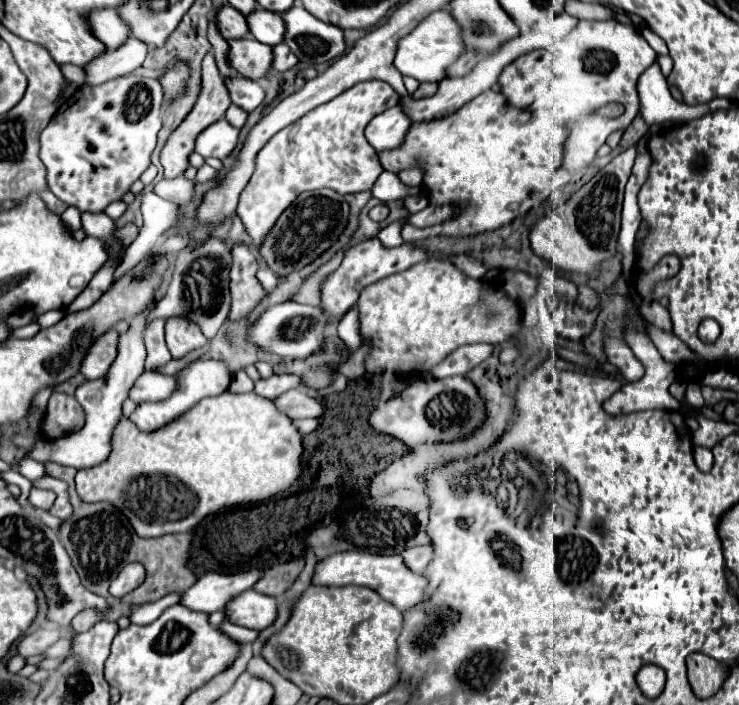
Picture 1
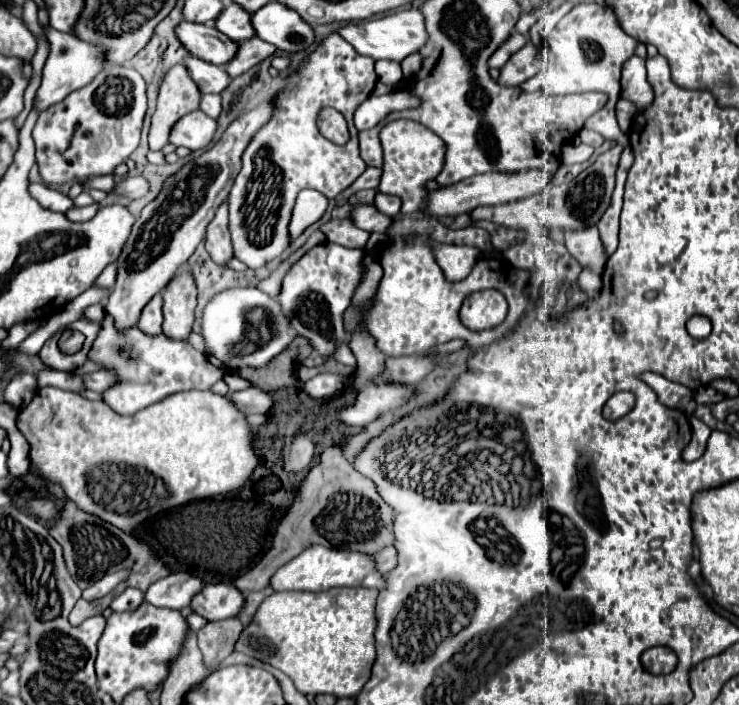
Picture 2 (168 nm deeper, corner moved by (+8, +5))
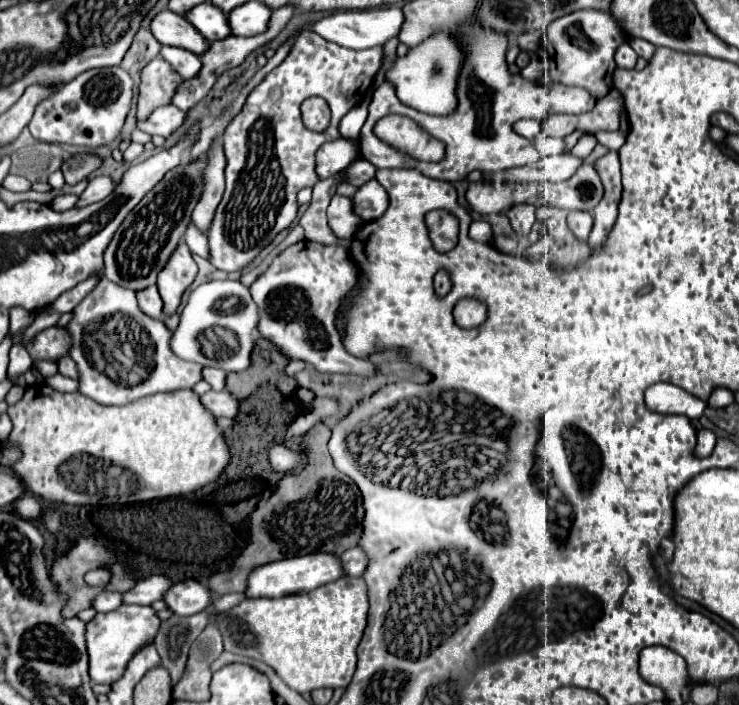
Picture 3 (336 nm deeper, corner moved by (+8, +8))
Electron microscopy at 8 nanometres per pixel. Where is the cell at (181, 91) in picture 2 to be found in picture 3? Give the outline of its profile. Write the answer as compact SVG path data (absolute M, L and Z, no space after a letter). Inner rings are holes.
M161 58L151 60L141 72L141 84L139 84L141 94L137 102L137 120L147 120L153 108L169 106L181 82L183 78L177 72L173 72L169 62Z

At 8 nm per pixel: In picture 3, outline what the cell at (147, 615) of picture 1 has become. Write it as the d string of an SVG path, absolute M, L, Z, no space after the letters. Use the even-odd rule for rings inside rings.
M103 592L93 602L93 608L97 612L111 612L111 610L117 610L119 606L121 606L121 594L119 592Z

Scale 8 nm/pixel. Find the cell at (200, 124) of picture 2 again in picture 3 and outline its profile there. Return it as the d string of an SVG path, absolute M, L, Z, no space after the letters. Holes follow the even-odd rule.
M161 106L149 116L147 122L139 122L137 128L153 136L157 134L157 136L167 138L185 124L185 118L187 118L187 112L179 110L177 106Z

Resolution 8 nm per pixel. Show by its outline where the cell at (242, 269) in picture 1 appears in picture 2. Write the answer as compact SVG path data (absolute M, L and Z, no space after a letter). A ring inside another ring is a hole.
M227 201L219 205L213 221L207 225L205 233L205 249L211 259L219 265L225 265L227 259L233 257L233 249L229 247L229 229L227 229Z

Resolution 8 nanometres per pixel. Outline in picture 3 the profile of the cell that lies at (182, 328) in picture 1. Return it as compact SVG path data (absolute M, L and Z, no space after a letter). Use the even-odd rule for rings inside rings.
M181 242L177 246L177 250L173 252L173 256L169 258L169 264L161 270L161 274L157 278L159 294L165 302L165 306L163 306L165 316L173 316L177 312L185 290L195 280L195 274L197 274L197 264L195 264L187 244Z

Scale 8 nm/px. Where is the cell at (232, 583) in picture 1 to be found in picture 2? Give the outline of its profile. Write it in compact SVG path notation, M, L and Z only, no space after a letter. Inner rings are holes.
M171 573L159 581L155 581L145 591L145 601L155 607L167 609L183 609L191 603L191 597L203 587L201 579L193 579L193 575L185 573Z

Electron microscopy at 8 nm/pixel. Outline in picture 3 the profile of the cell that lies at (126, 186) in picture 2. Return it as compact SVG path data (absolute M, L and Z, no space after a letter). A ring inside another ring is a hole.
M95 176L95 178L91 178L91 180L89 180L87 190L79 196L77 208L103 200L105 196L109 196L109 192L113 192L113 188L115 188L115 186L117 186L117 184L113 182L113 178L111 178L111 176Z

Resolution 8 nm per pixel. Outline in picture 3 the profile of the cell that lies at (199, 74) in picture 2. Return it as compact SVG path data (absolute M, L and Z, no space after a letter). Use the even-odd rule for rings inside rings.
M163 46L161 56L183 76L183 78L195 78L201 72L201 58L189 50L183 48L173 48L173 46Z

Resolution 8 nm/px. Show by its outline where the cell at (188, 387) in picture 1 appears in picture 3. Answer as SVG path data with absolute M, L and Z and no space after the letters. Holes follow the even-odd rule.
M101 276L97 288L73 312L75 318L67 324L73 336L71 358L77 362L81 372L79 392L91 400L107 406L123 406L151 394L193 388L203 380L201 364L173 356L173 350L169 348L169 338L173 332L163 320L153 320L139 310L133 290L117 286ZM139 366L145 366L147 370L145 380L131 386L127 374L131 374L131 368Z

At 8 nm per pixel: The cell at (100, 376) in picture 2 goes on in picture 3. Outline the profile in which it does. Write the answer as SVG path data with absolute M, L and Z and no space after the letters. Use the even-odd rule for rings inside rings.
M65 356L65 358L61 358L57 364L59 364L59 374L63 374L63 376L69 376L69 378L75 378L75 380L79 380L77 364L73 362L73 358L71 358L71 356Z

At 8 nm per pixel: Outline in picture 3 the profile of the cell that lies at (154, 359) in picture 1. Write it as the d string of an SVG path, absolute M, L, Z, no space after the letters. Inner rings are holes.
M151 286L151 288L145 288L141 292L137 292L137 300L139 300L139 308L151 316L151 318L163 318L163 300L159 296L159 290L157 286Z

